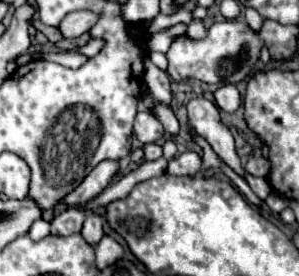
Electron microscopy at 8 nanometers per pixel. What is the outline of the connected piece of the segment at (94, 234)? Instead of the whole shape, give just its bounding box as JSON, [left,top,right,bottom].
[81,213,103,245]

